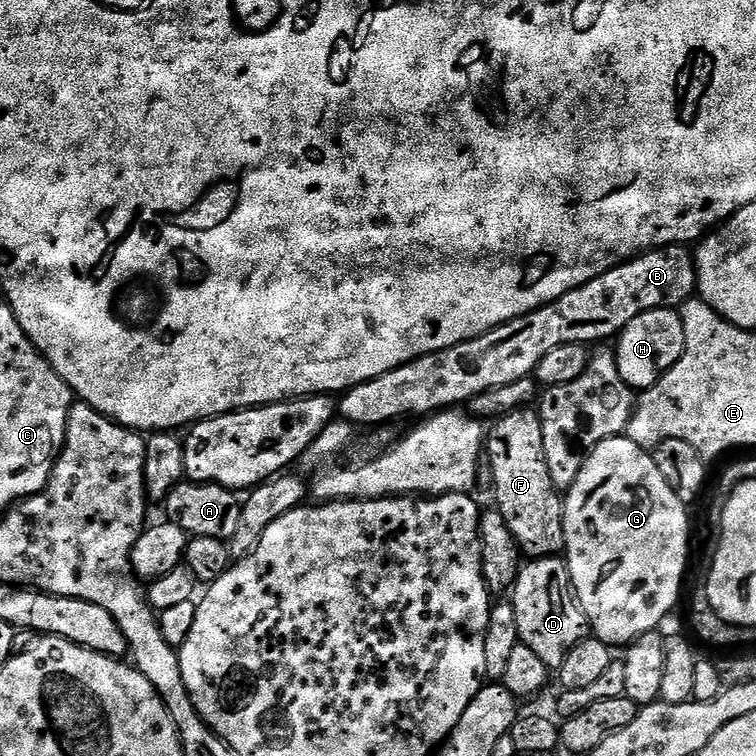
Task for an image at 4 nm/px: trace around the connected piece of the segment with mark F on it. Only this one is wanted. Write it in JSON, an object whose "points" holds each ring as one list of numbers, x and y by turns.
{"points":[[525,406,523,408,515,408,512,412,507,412,495,421,493,428,489,427,486,432,486,452,488,448,488,468,492,471,492,488,496,491,496,502,494,508,502,514,509,526,513,538,517,542,517,546,521,553,528,558,539,558,542,556,559,557,564,550,564,501,562,499,561,489,554,486,554,482,550,478,550,466,546,466,546,450,542,446,542,422,540,421,540,413,535,407]]}

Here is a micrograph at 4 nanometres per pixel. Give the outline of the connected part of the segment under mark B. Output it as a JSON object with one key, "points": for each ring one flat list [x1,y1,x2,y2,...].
{"points":[[678,244,653,248,562,294,562,298,543,304,541,308,514,318,486,334,441,352,420,356,378,378,355,384,339,397,339,415,353,426,384,426,396,422,392,420,399,416,424,418,467,405,478,394,510,382,529,379,535,373,538,362,542,362,542,354,554,350,554,346,592,346,607,341,604,340,607,336,612,338,621,333,636,316,655,308,679,309,681,304,693,299,696,291,693,253]]}

